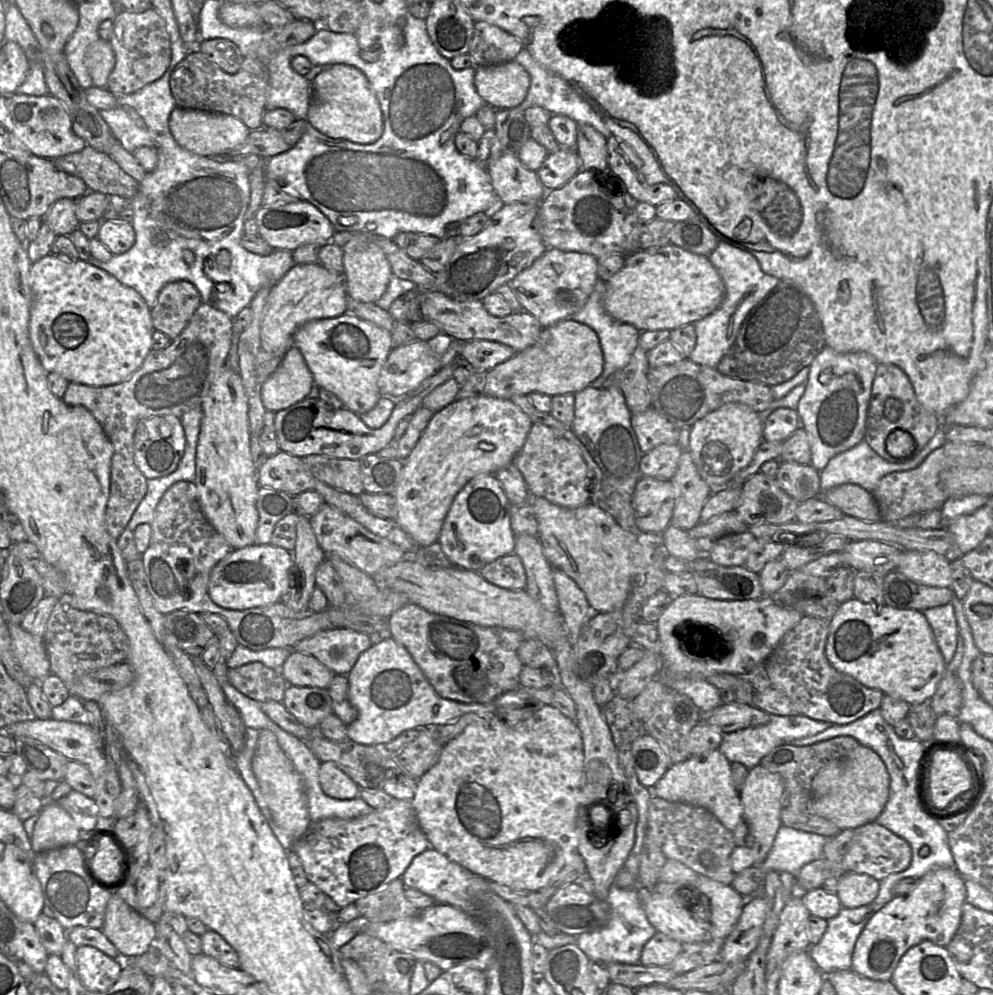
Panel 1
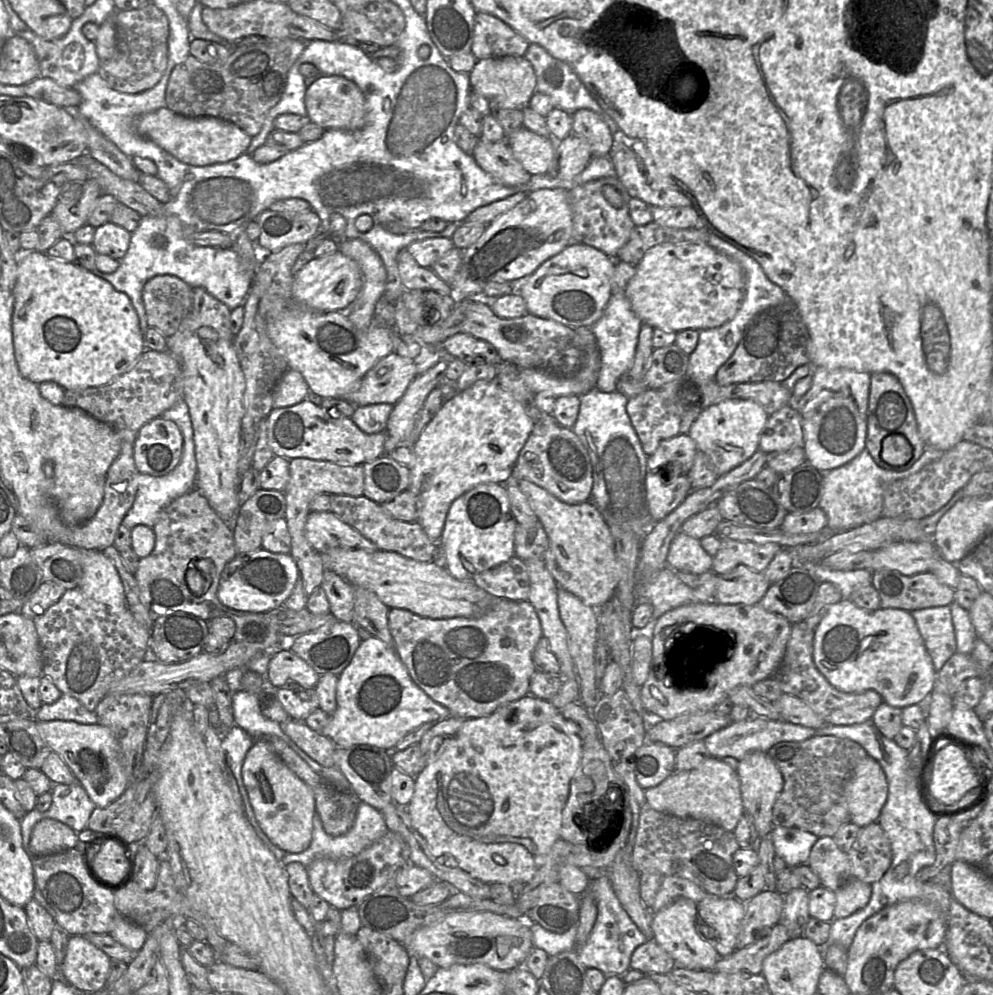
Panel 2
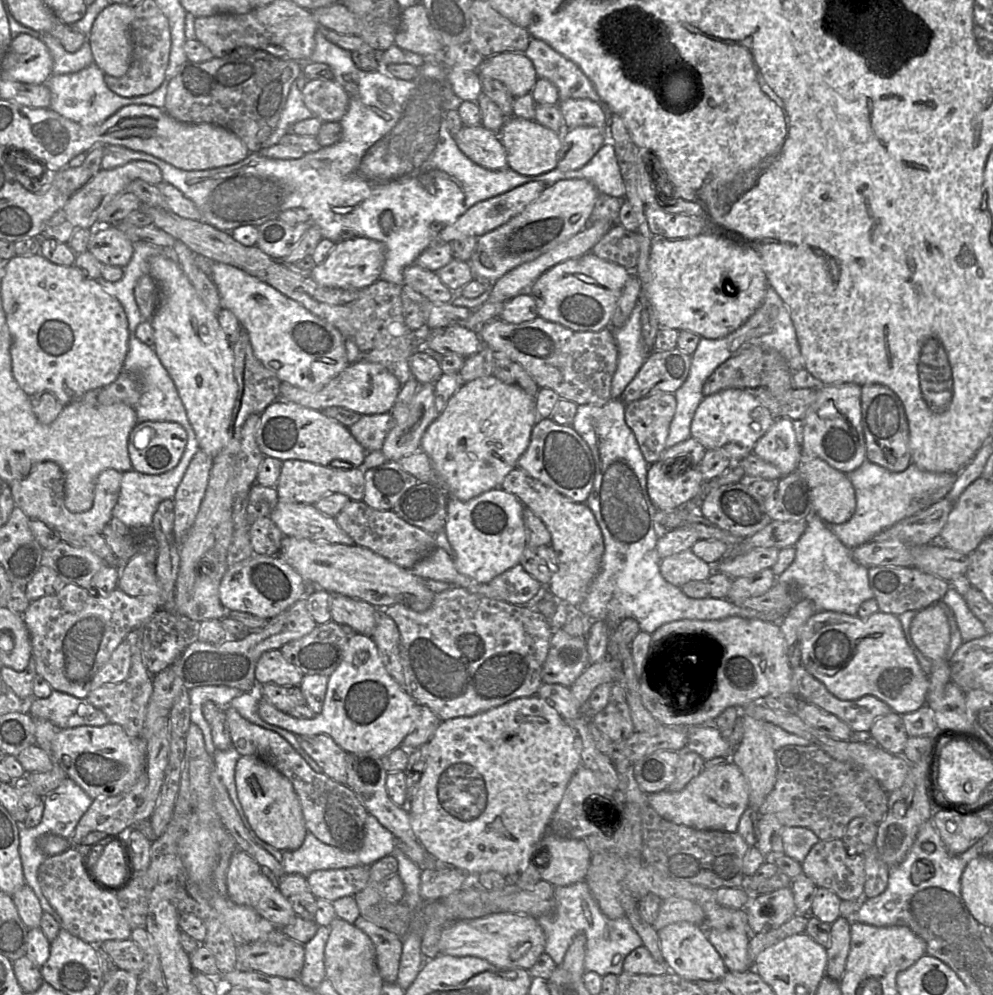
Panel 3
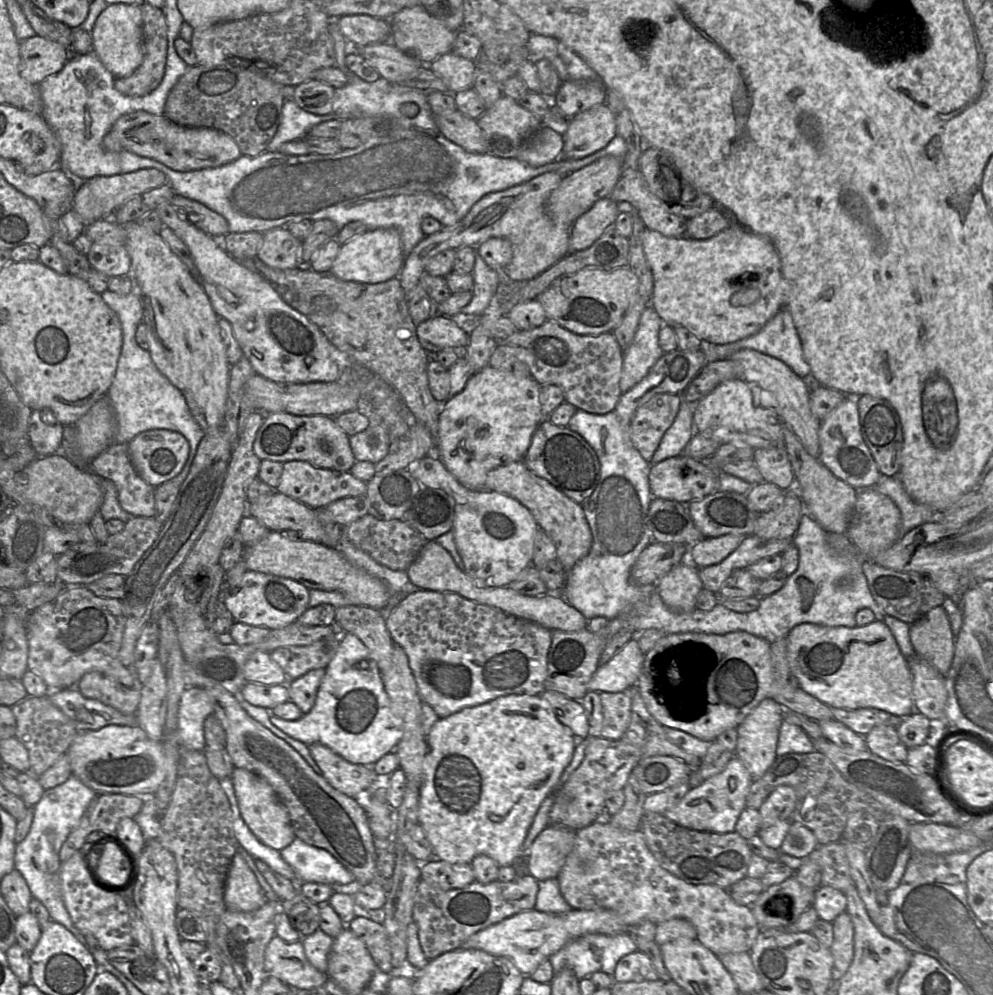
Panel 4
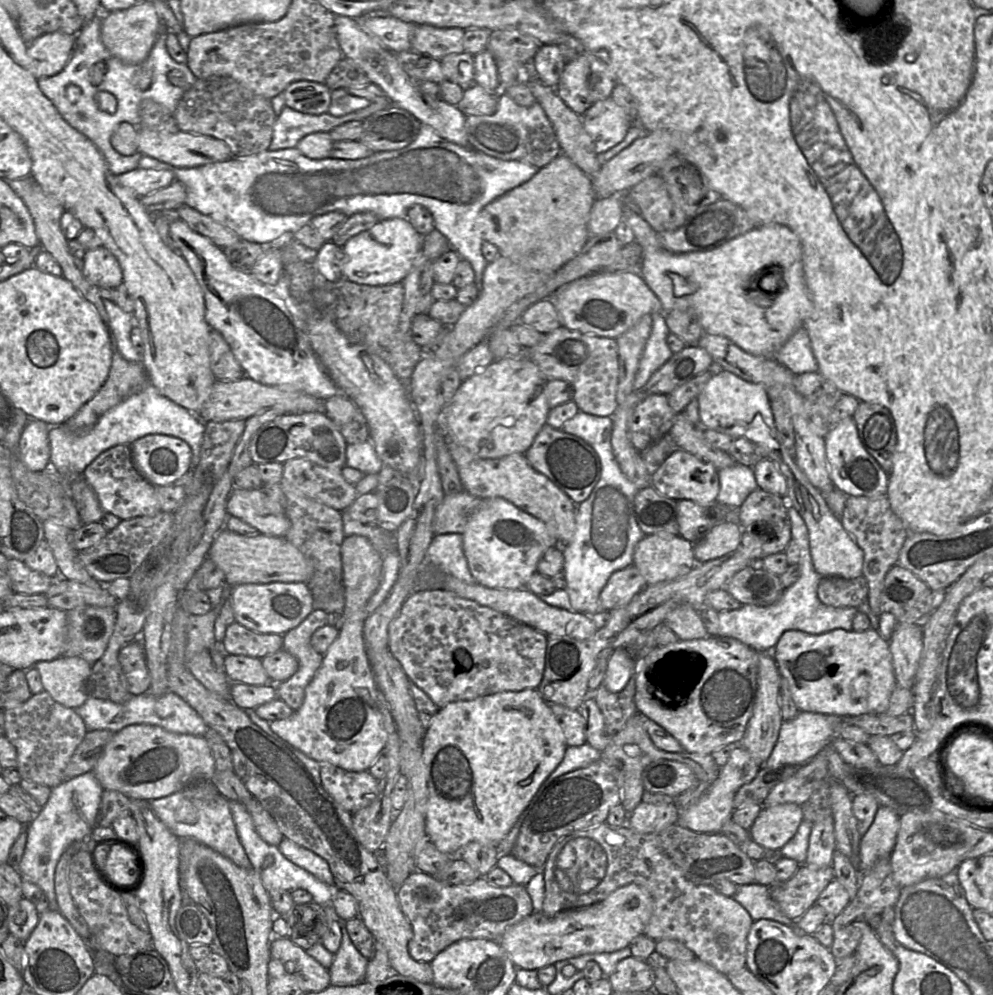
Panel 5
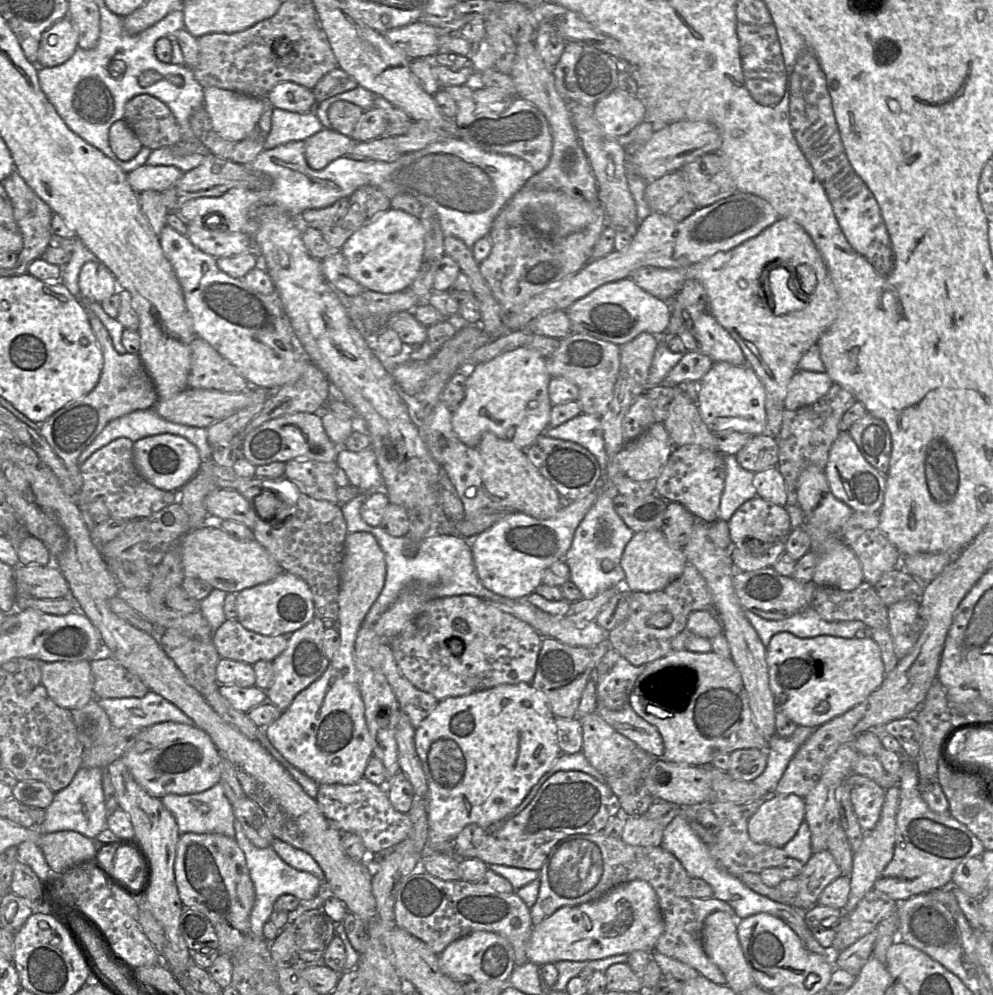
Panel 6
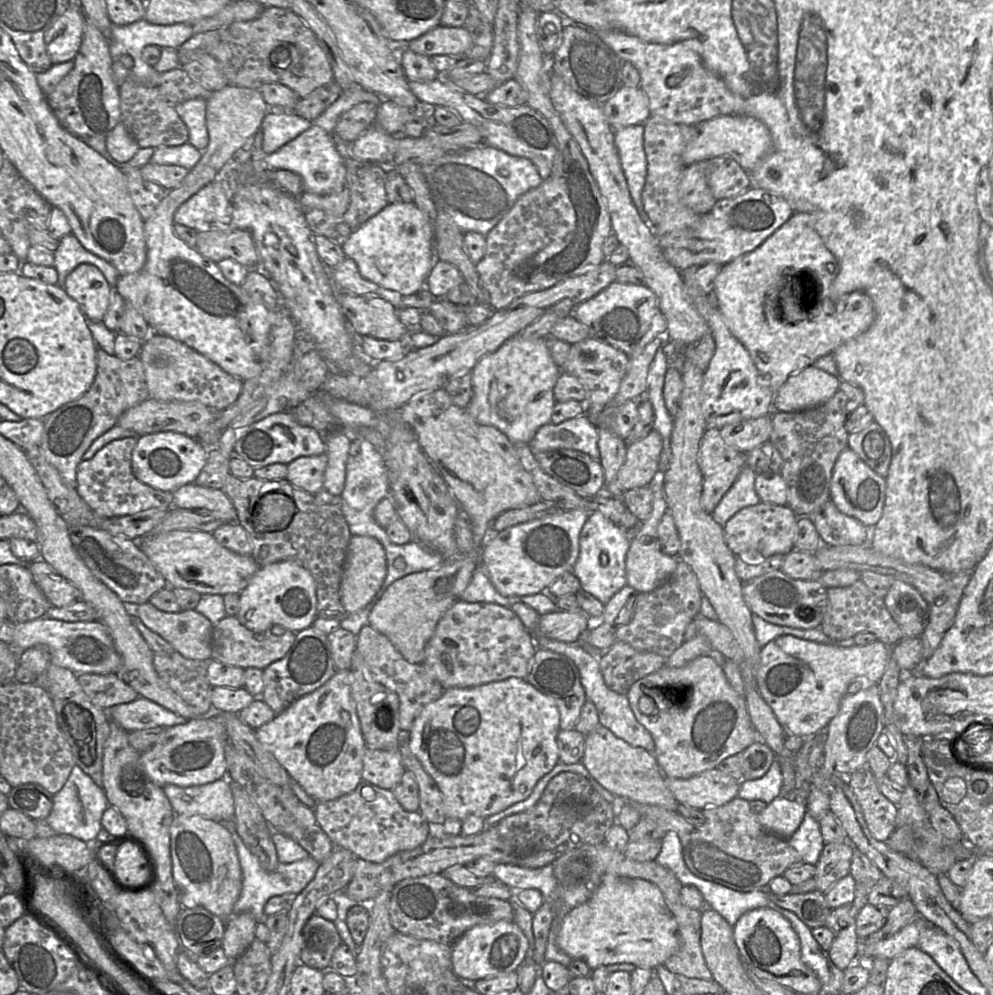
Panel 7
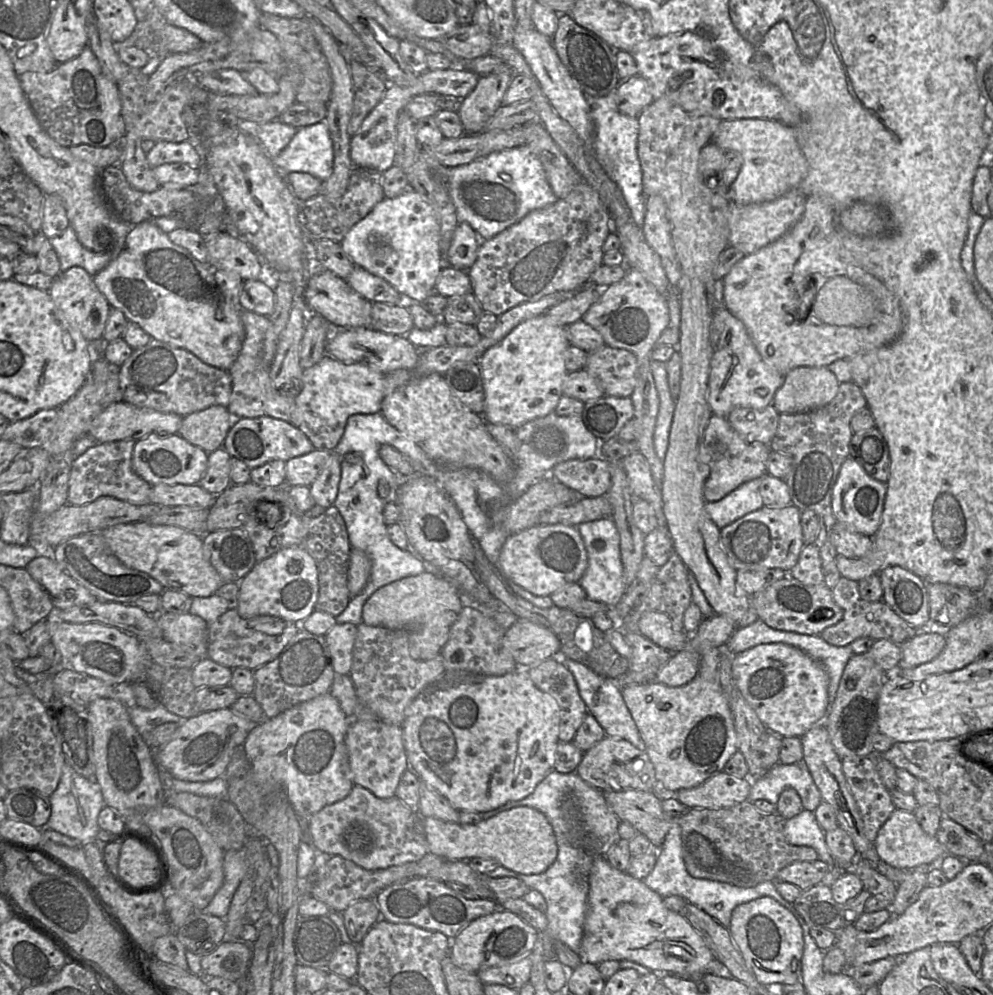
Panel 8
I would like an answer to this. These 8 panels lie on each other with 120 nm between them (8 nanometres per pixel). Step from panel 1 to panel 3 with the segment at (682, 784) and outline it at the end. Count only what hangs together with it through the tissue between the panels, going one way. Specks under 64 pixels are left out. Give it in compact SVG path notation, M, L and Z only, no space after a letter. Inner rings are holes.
M731 761L704 768L681 791L668 789L648 795L648 805L665 820L698 830L736 832L739 820L749 807L746 779L741 770Z

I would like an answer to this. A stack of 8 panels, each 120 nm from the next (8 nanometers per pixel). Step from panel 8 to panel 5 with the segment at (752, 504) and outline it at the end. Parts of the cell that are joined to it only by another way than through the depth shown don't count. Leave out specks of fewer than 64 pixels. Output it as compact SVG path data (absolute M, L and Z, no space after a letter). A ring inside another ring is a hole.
M734 463L718 470L719 493L717 501L740 508L750 493L758 488L752 467Z

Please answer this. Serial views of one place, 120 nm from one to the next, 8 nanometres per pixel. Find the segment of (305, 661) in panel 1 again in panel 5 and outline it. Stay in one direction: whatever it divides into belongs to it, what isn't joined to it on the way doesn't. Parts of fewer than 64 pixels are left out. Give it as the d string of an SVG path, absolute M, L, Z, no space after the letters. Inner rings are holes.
M228 654L224 658L224 666L231 682L249 685L264 685L271 682L259 658Z

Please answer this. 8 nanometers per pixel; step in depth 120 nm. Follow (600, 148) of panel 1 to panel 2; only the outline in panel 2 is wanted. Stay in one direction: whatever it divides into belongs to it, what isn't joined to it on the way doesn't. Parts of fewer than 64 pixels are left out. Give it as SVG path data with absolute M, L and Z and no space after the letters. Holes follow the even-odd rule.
M579 109L572 114L573 133L584 138L590 145L593 156L608 156L613 145L611 128L597 113Z

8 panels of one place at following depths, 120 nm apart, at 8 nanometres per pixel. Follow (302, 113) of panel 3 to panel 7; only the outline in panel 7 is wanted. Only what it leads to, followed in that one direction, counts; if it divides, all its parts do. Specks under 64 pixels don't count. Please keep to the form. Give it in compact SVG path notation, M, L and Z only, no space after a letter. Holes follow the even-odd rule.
M281 108L268 110L263 118L260 127L263 135L263 155L276 152L313 124L293 111L282 110Z

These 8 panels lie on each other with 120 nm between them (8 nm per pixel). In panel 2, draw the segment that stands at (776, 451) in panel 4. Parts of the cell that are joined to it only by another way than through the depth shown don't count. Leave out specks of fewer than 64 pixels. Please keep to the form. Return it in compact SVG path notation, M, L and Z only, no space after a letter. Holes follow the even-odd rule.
M794 404L783 406L769 415L760 434L759 448L765 453L804 447L800 415Z

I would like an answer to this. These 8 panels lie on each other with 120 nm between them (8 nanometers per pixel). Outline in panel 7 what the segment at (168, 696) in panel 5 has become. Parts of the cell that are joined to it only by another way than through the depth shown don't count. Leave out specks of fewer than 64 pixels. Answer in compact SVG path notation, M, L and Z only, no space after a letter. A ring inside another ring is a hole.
M144 697L106 710L111 720L127 732L185 724L187 719Z

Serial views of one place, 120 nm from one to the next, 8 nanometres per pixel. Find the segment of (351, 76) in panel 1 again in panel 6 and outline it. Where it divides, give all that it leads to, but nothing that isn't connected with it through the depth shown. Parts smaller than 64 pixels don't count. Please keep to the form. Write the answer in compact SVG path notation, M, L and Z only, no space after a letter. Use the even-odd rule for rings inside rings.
M291 81L276 84L268 93L266 101L273 108L298 113L311 111L317 104L311 89Z

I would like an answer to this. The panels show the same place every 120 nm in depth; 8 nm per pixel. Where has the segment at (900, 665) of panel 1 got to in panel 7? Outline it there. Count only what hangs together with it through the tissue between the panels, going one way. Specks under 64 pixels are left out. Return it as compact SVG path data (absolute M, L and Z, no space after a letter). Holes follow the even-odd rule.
M792 635L779 636L761 648L756 670L757 686L781 726L795 735L809 738L825 731L837 715L844 696L879 683L891 647L878 639L864 646L839 647Z

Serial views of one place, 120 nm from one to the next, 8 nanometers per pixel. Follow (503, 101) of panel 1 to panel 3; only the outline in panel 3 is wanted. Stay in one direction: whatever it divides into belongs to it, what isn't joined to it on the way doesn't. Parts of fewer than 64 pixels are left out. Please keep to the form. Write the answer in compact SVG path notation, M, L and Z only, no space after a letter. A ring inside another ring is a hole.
M503 52L486 57L477 70L481 77L502 82L515 98L531 93L538 80L532 61L523 52Z

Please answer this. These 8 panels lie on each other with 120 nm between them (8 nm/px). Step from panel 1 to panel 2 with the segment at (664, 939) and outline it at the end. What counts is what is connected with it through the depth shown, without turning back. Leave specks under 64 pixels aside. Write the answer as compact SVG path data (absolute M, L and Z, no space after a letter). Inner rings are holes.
M654 939L637 947L630 960L630 969L643 973L667 974L674 967L674 959Z

